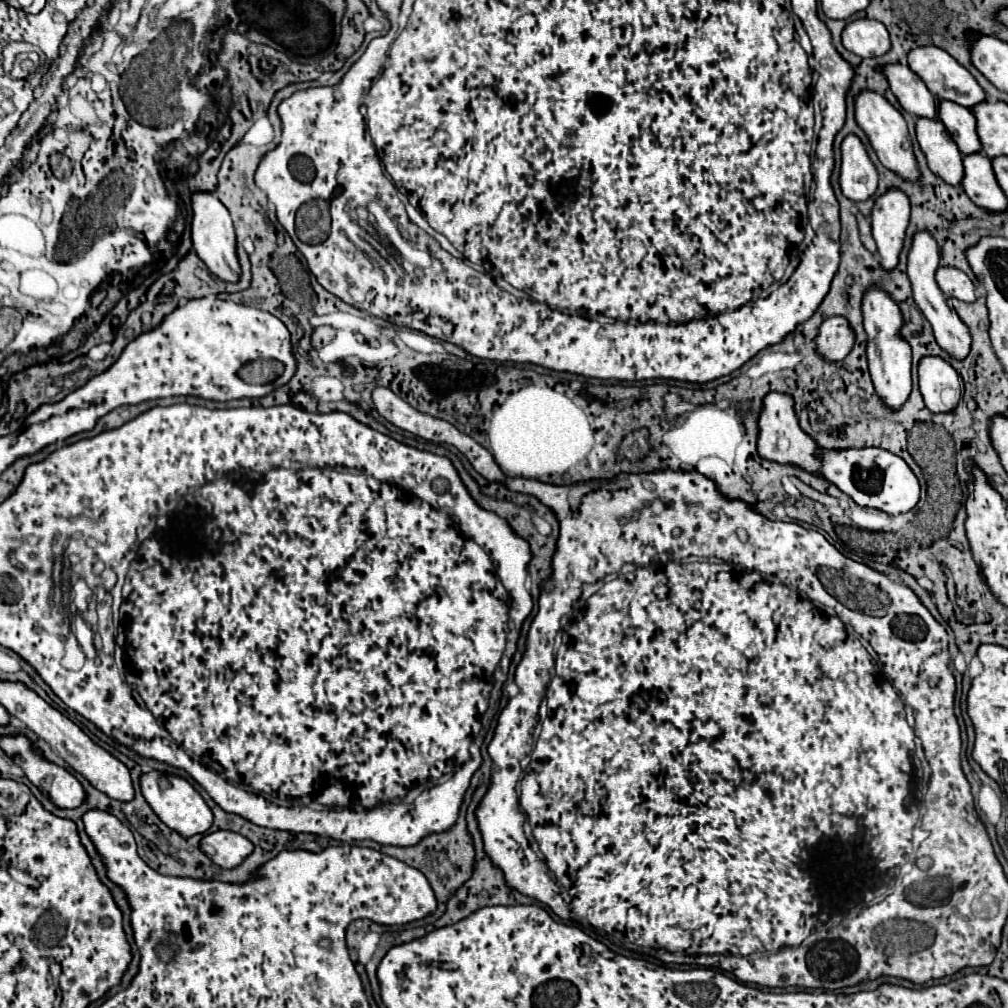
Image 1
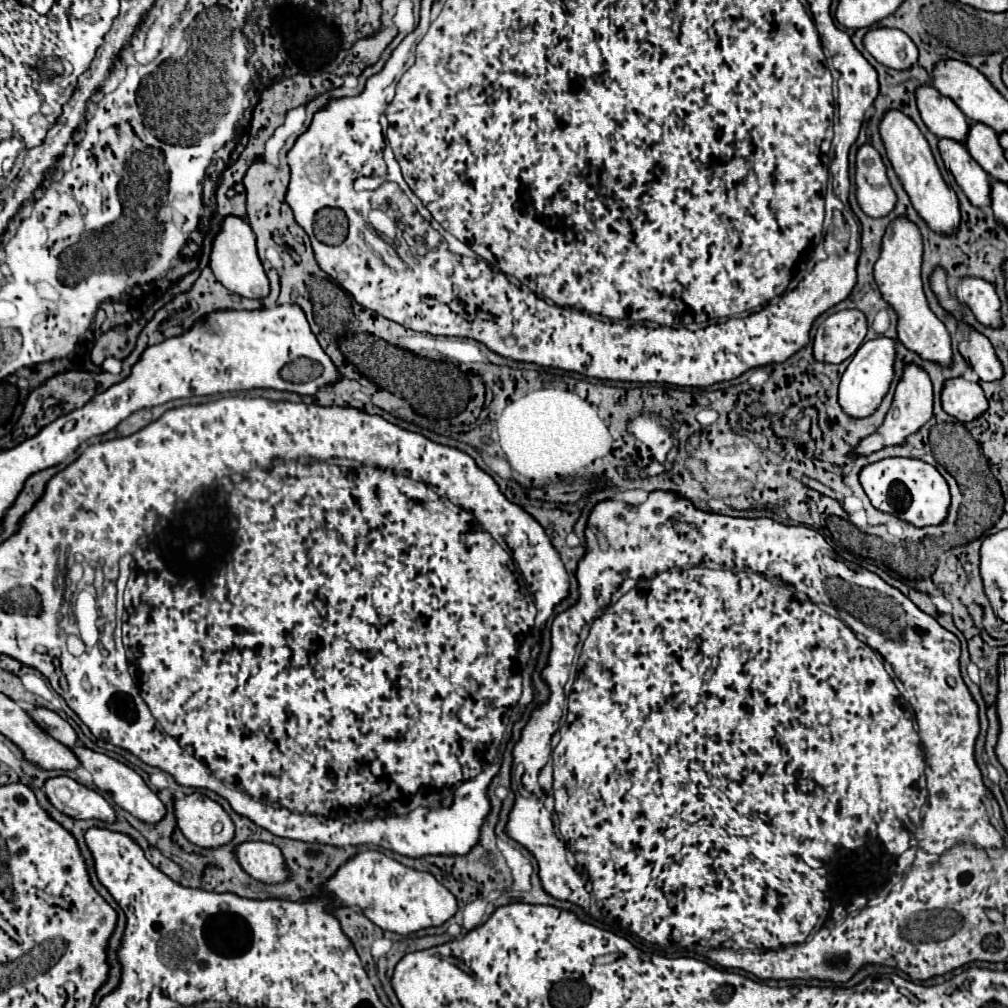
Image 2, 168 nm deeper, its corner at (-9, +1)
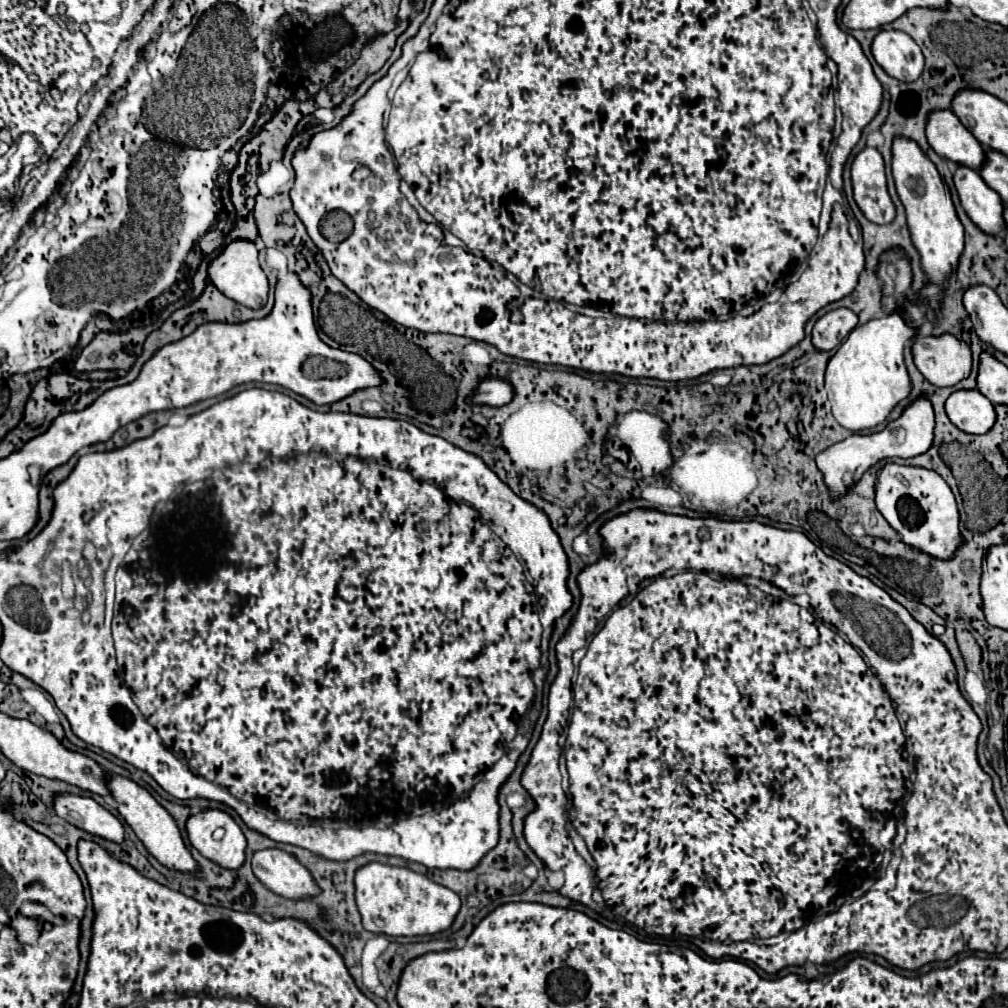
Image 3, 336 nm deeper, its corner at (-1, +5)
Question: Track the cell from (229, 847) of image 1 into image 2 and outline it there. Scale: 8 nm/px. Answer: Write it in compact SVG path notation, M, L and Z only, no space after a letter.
M248 840L248 842L238 844L234 854L236 854L242 870L260 882L278 884L288 878L288 870L284 868L282 852L274 844Z

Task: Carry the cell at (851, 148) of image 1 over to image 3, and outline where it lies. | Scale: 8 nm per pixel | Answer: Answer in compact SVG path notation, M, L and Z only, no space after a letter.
M864 148L852 164L854 200L864 216L874 224L890 224L896 208L888 194L882 154L876 148Z

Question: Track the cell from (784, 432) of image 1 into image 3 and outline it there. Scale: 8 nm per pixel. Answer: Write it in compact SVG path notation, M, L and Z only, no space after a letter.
M886 464L876 484L876 506L888 524L900 534L902 542L938 560L952 560L964 544L960 532L960 512L950 486L932 470Z

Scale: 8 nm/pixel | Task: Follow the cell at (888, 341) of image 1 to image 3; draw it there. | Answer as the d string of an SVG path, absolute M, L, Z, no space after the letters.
M918 398L912 406L908 406L904 410L904 414L896 422L890 422L882 432L874 432L874 434L860 436L860 438L856 438L856 434L854 434L842 442L830 446L828 450L820 452L816 456L816 466L824 476L824 484L828 488L830 500L840 500L850 492L850 486L856 484L868 468L876 466L878 462L882 462L886 458L920 456L930 450L932 442L934 442L934 410L928 400Z

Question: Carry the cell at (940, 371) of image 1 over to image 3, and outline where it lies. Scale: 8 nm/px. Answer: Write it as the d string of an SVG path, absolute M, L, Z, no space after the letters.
M958 390L946 400L946 414L966 434L986 434L996 422L994 404L978 390Z

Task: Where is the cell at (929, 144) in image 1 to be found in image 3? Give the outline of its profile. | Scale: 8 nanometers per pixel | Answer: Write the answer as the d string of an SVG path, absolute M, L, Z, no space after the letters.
M958 166L954 174L954 184L960 196L962 208L982 232L990 236L998 236L1006 230L1004 202L1000 200L998 192L992 192L992 188L984 184L978 172Z

